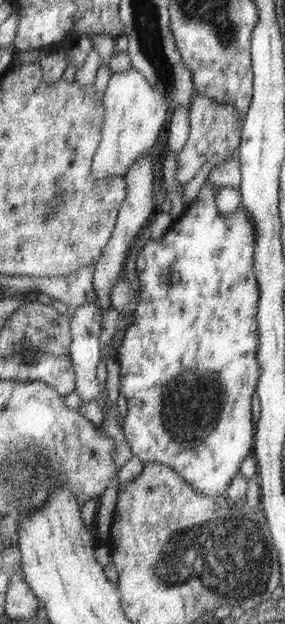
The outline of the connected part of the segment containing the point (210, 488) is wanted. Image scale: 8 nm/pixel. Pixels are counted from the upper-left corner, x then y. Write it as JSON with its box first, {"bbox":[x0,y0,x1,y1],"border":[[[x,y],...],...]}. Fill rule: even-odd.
{"bbox":[115,184,261,498],"border":[[[206,184],[199,197],[186,210],[184,217],[173,221],[162,238],[147,240],[142,250],[136,255],[136,271],[141,288],[139,304],[133,313],[135,320],[126,329],[123,342],[115,353],[121,374],[119,394],[125,396],[128,403],[123,426],[133,455],[141,457],[144,466],[151,463],[170,466],[189,484],[193,484],[193,488],[197,488],[201,494],[213,496],[213,498],[225,497],[228,494],[227,490],[233,478],[240,472],[243,461],[254,452],[256,424],[251,414],[251,402],[253,402],[253,394],[257,392],[257,383],[261,380],[261,364],[257,362],[260,347],[257,313],[259,313],[259,299],[261,299],[261,286],[255,269],[257,230],[243,208],[229,215],[223,215],[217,209],[216,199],[220,189],[221,187],[215,188],[211,184]]]}

